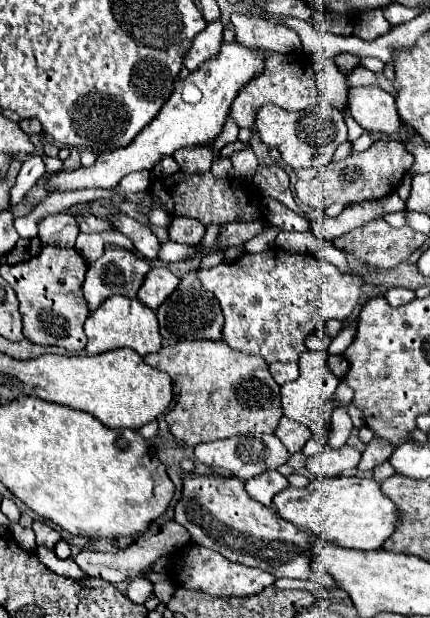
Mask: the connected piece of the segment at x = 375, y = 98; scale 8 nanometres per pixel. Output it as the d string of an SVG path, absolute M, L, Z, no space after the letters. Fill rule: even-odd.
M375 85L353 87L349 91L349 107L353 119L365 131L389 135L401 127L393 95Z

